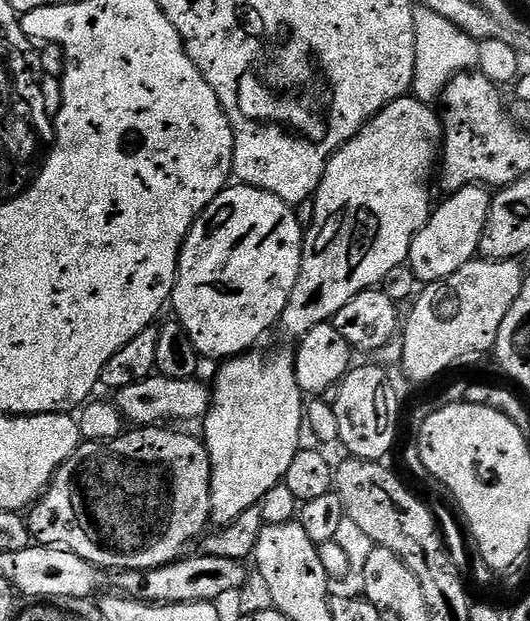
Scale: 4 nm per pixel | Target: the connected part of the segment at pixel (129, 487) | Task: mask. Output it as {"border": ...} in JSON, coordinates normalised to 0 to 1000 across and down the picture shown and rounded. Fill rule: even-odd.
{"border":[[[274,688],[264,694],[251,694],[258,697],[230,696],[226,704],[211,704],[206,710],[155,709],[153,718],[140,726],[134,739],[126,739],[115,747],[111,758],[100,768],[100,776],[85,786],[83,797],[53,821],[51,837],[57,866],[72,878],[92,878],[98,884],[134,887],[142,894],[149,894],[149,900],[170,903],[172,908],[200,919],[298,916],[304,910],[321,910],[326,903],[342,902],[345,892],[355,886],[349,882],[364,870],[370,873],[389,857],[387,845],[396,844],[398,739],[385,709],[377,702],[362,704],[357,697],[332,697],[326,691],[332,689]]]}

